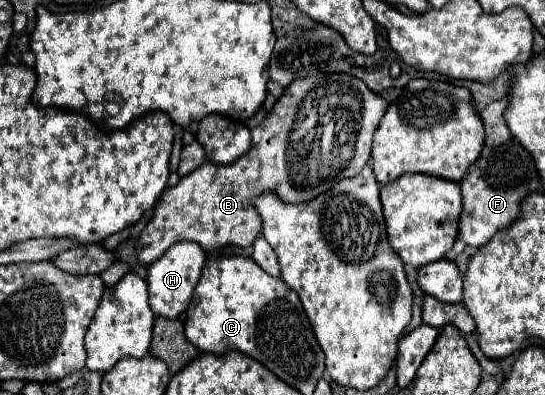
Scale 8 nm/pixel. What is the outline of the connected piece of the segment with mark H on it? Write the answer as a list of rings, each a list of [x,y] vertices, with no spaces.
[[[179,241],[179,245],[171,245],[155,265],[149,265],[149,275],[147,275],[147,289],[149,289],[149,305],[155,315],[175,319],[179,313],[183,313],[191,301],[193,287],[199,281],[203,263],[205,263],[205,251],[191,243],[191,241]]]

